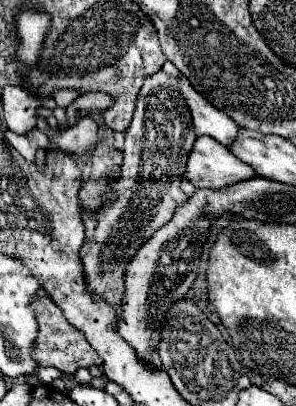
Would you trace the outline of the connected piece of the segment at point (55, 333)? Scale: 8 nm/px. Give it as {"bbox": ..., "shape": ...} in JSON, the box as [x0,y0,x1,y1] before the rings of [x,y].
{"bbox":[32,297,102,375],"shape":[[[38,297],[32,303],[32,309],[36,309],[36,317],[38,317],[38,341],[36,341],[36,349],[32,351],[32,355],[36,357],[36,361],[44,367],[56,367],[62,373],[74,375],[80,367],[90,367],[90,365],[102,365],[100,355],[88,345],[86,337],[82,331],[76,331],[76,327],[72,327],[66,317],[62,315],[62,309],[58,305],[54,305],[54,301],[50,301],[48,297]]]}

